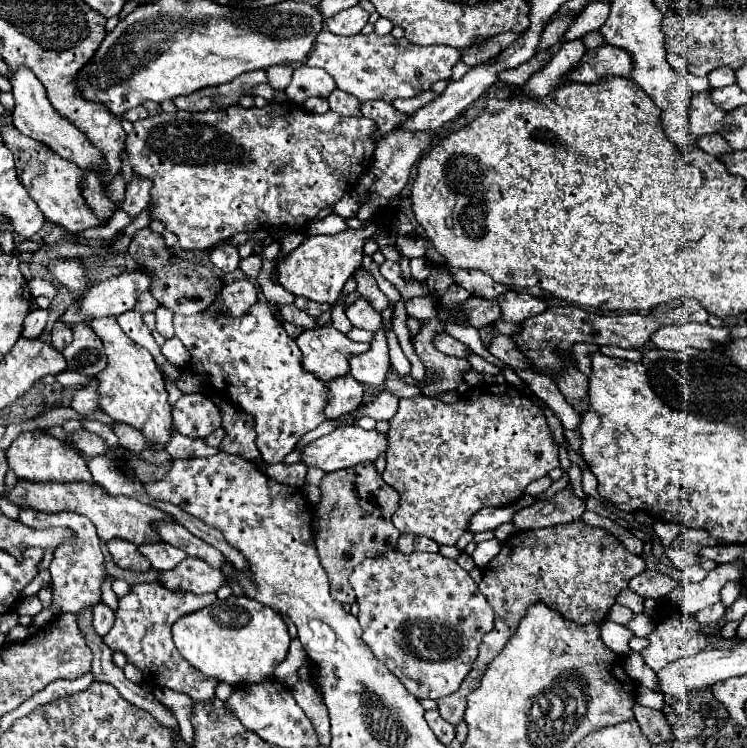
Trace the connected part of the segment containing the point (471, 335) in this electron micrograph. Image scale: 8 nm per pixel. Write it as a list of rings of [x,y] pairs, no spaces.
[[[446,323],[444,324],[444,330],[458,341],[461,341],[468,346],[471,350],[474,350],[474,352],[482,356],[486,361],[498,366],[499,368],[510,368],[510,366],[506,366],[506,364],[489,353],[482,344],[479,331],[476,328],[471,326],[464,328],[454,323]]]

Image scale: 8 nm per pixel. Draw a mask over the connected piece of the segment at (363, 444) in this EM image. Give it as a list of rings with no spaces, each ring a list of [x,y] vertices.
[[[352,424],[352,426],[336,428],[334,432],[314,440],[312,444],[308,444],[302,450],[302,462],[306,466],[314,466],[314,468],[320,468],[324,472],[336,472],[342,468],[356,466],[360,462],[376,462],[380,456],[386,456],[386,452],[388,452],[388,438],[382,432],[362,430],[360,426]]]

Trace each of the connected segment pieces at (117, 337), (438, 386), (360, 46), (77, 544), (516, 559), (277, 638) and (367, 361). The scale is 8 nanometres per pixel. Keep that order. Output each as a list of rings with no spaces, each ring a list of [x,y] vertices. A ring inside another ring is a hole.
[[[94,318],[86,322],[94,332],[102,338],[104,350],[106,350],[106,368],[98,374],[100,380],[100,406],[102,410],[112,416],[114,420],[126,422],[134,428],[140,428],[150,442],[158,444],[162,448],[168,442],[168,434],[172,428],[172,414],[168,404],[168,392],[164,388],[164,376],[158,370],[152,354],[138,346],[134,340],[130,340],[124,330],[120,328],[116,318]]]
[[[438,308],[438,320],[426,320],[424,326],[420,328],[420,332],[414,338],[416,354],[422,358],[426,368],[436,374],[436,382],[424,386],[424,394],[426,396],[436,396],[440,392],[456,390],[456,386],[464,380],[462,372],[466,372],[470,368],[470,364],[466,360],[460,360],[460,358],[454,358],[454,356],[446,356],[446,354],[438,352],[432,346],[432,336],[442,330],[440,320],[452,322],[450,316]]]
[[[326,28],[318,34],[314,50],[308,56],[308,66],[324,68],[336,82],[336,86],[360,102],[394,98],[414,98],[432,88],[438,80],[448,80],[452,76],[452,66],[460,62],[460,50],[450,46],[418,46],[406,38],[394,38],[392,34],[376,36],[334,36]]]
[[[20,506],[18,520],[30,528],[50,528],[50,526],[66,526],[76,532],[74,542],[66,542],[58,546],[54,552],[54,560],[50,562],[52,576],[52,604],[48,610],[42,610],[32,618],[32,626],[40,628],[52,620],[56,612],[82,612],[96,606],[102,600],[102,582],[110,576],[104,566],[104,554],[100,550],[100,538],[96,534],[96,526],[80,514],[74,512],[58,512],[58,514],[42,514],[38,510],[30,510],[30,506]]]
[[[582,520],[512,534],[506,542],[502,542],[498,556],[490,560],[484,570],[484,578],[478,584],[480,592],[494,608],[496,626],[482,640],[480,654],[462,686],[454,694],[438,700],[438,712],[442,718],[452,722],[452,726],[458,726],[464,720],[466,696],[480,686],[488,664],[498,652],[502,652],[530,606],[544,602],[547,606],[558,608],[560,614],[566,614],[568,620],[578,624],[604,622],[618,594],[628,588],[630,578],[638,576],[642,570],[646,570],[642,556],[630,554],[612,534],[602,528],[586,526]]]
[[[234,596],[226,600],[216,600],[212,606],[206,606],[194,614],[182,616],[172,628],[174,644],[178,652],[194,664],[206,676],[218,678],[220,682],[240,686],[254,684],[266,678],[272,678],[274,668],[286,658],[290,636],[286,622],[280,612],[260,602]]]
[[[384,330],[374,334],[372,348],[360,356],[352,358],[350,374],[362,382],[364,386],[378,388],[386,380],[386,372],[390,370],[390,356],[388,356],[388,344]]]

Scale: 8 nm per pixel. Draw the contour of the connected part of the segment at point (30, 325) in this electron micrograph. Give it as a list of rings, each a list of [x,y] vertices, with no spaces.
[[[32,310],[24,322],[24,330],[22,330],[22,336],[26,338],[38,338],[46,326],[46,320],[48,320],[48,314],[50,310]]]

